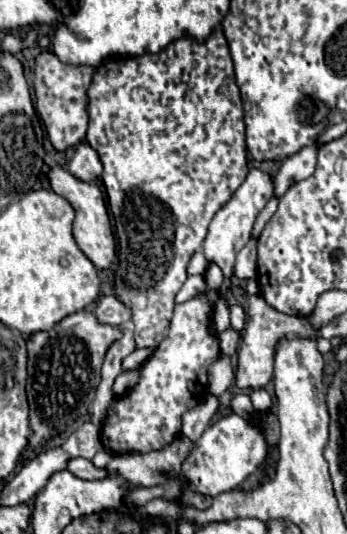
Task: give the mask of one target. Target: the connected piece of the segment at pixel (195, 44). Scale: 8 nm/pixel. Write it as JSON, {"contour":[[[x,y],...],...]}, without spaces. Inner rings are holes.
{"contour":[[[218,26],[204,44],[184,36],[158,54],[104,60],[96,68],[86,94],[86,112],[90,116],[86,142],[96,148],[104,164],[102,182],[118,238],[116,296],[132,312],[136,348],[154,350],[168,334],[174,298],[188,278],[188,262],[200,250],[210,220],[242,186],[250,170],[246,158],[244,106],[224,32]]]}

